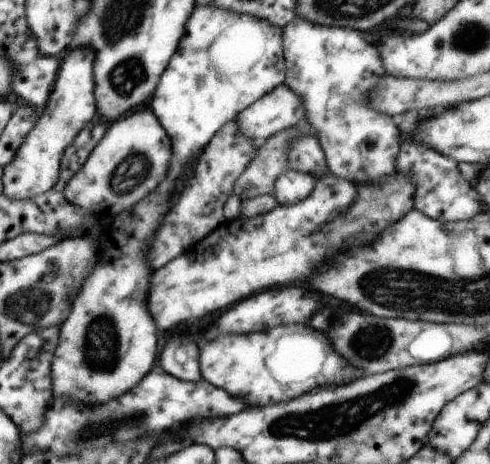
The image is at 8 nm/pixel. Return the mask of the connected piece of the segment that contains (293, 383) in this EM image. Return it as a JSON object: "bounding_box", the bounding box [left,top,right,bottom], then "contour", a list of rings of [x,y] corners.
{"bounding_box":[199,325,361,406],"contour":[[[305,325],[271,328],[263,333],[229,335],[229,337],[221,337],[221,341],[209,340],[205,347],[201,347],[199,365],[201,365],[200,372],[203,380],[218,388],[225,389],[233,397],[247,399],[249,406],[264,406],[289,401],[289,399],[301,397],[306,393],[315,392],[319,388],[349,384],[361,375],[359,369],[351,367],[347,360],[333,349],[332,343],[329,343],[329,339],[323,333],[319,333],[311,327],[305,327]]]}

